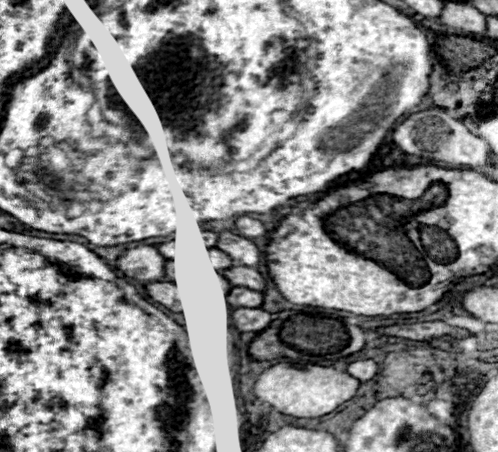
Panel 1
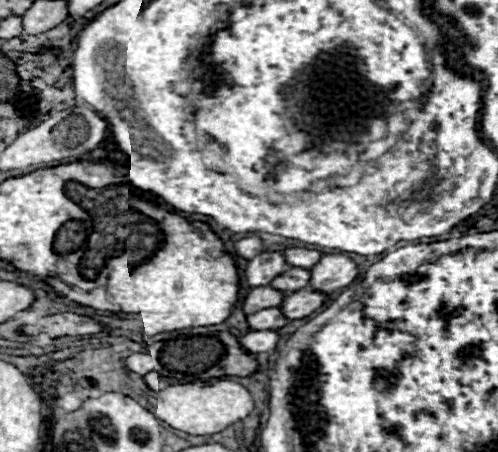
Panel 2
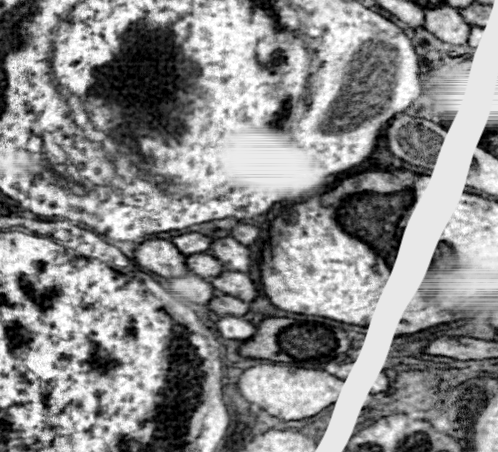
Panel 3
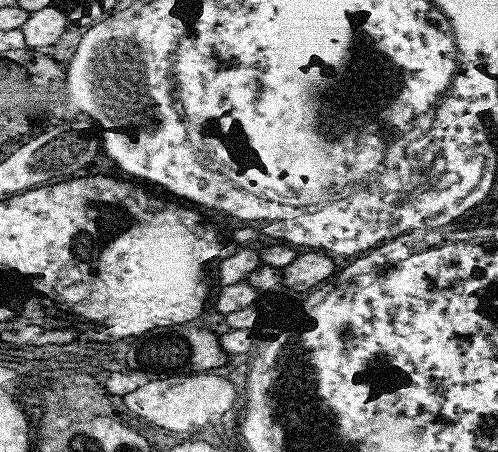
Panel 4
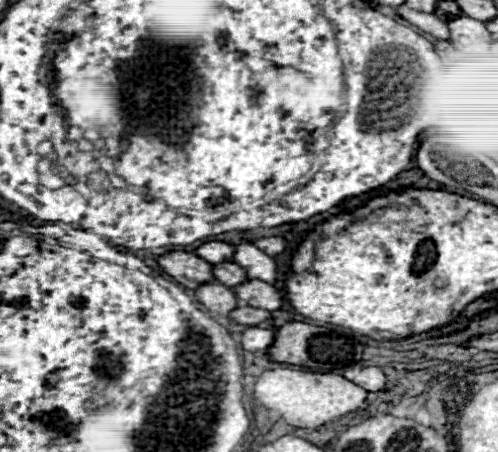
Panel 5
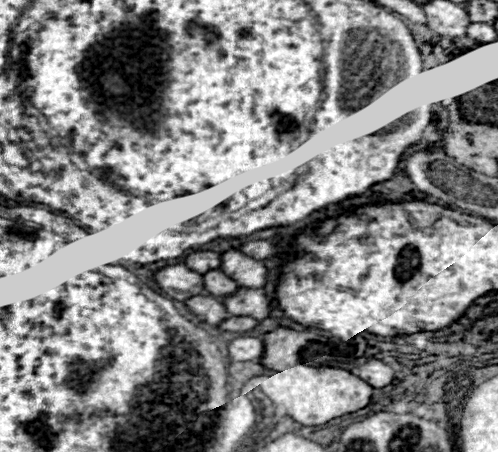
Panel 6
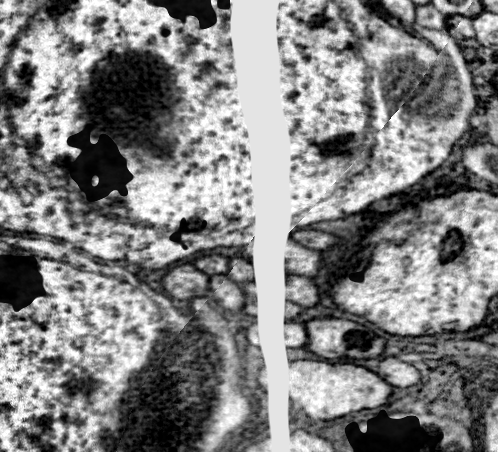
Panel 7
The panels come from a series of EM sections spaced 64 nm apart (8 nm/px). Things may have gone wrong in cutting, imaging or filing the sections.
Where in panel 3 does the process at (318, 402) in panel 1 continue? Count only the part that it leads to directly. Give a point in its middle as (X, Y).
(290, 394)

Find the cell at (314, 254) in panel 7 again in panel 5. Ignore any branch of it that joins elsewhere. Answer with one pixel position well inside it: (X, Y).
(257, 266)

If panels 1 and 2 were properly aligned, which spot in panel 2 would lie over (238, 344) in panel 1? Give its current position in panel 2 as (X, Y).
(275, 362)

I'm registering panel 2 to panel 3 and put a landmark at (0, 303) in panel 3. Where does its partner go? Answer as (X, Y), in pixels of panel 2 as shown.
(489, 319)

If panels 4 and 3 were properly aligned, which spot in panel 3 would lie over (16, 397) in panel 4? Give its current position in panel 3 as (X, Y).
(487, 399)

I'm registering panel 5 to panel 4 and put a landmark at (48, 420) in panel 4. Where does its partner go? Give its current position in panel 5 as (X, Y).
(438, 414)

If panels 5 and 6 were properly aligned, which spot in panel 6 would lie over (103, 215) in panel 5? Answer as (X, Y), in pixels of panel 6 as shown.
(74, 196)

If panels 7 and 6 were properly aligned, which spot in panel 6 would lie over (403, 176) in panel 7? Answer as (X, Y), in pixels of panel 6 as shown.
(352, 188)

